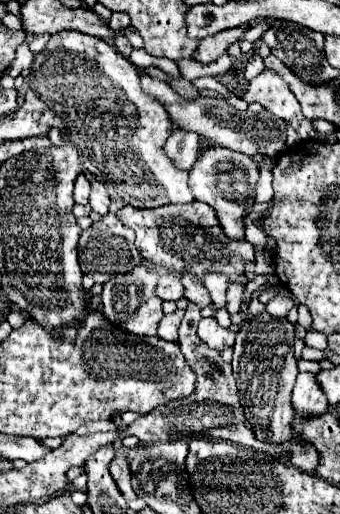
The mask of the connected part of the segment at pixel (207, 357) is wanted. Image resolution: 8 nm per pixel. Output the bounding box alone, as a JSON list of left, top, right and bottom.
[122,303,318,471]

